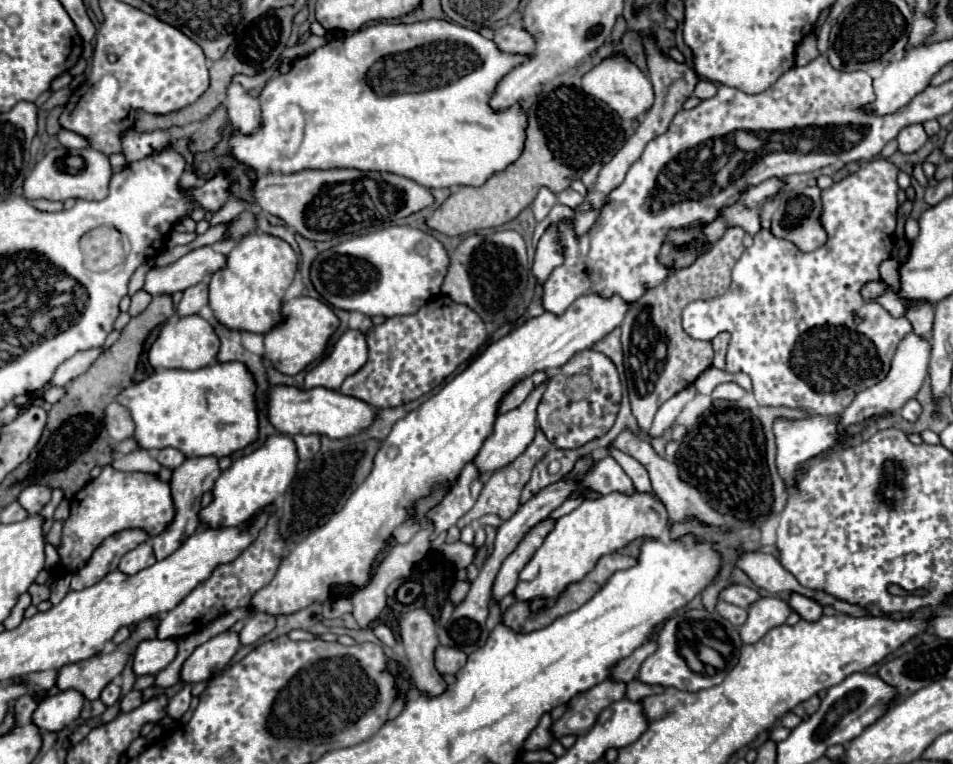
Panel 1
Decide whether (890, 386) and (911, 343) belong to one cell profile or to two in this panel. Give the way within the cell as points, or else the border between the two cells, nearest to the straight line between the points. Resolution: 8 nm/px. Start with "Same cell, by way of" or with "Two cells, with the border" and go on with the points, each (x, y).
Same cell, by way of (912, 367)

